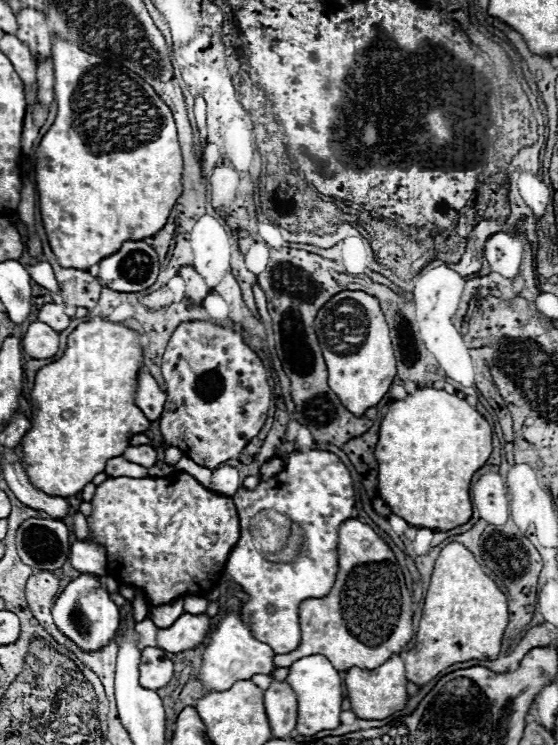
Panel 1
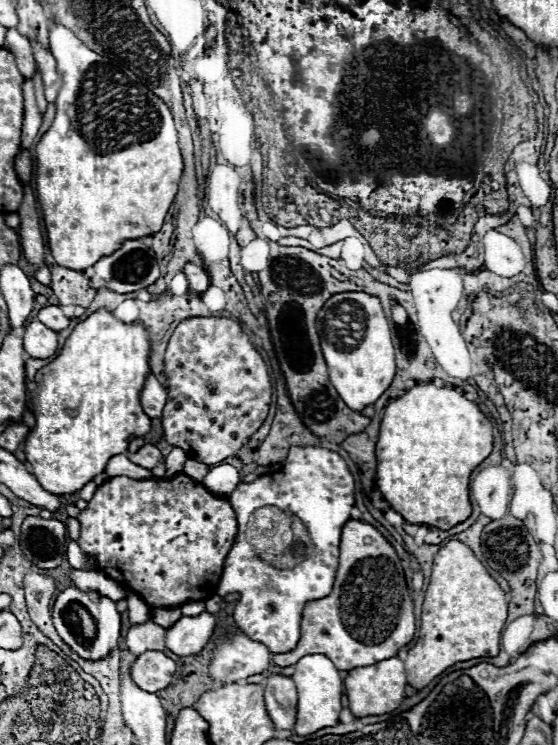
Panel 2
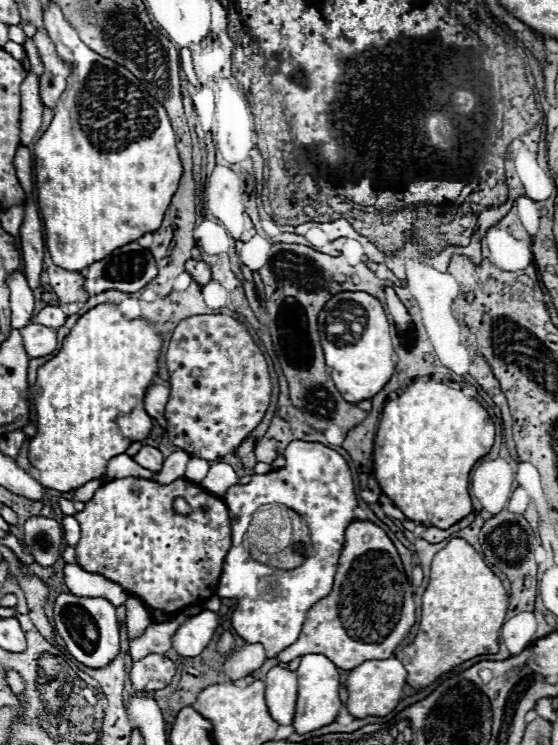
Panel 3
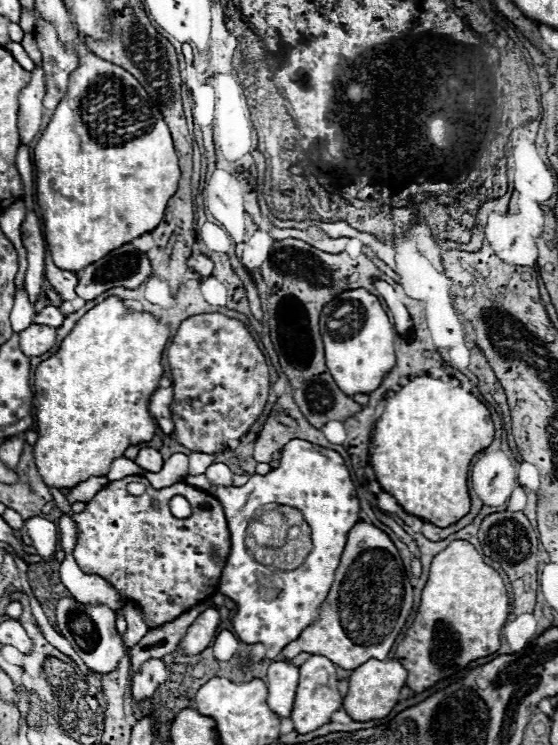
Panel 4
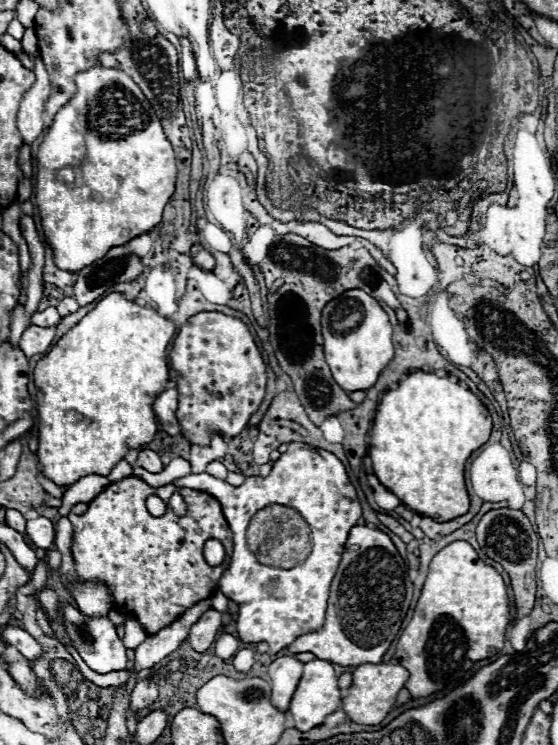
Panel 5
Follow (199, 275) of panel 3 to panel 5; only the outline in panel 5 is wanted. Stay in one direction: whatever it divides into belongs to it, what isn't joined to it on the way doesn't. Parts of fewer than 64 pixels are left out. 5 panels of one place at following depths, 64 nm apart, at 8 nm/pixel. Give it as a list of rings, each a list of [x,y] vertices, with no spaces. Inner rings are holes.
[[[196,244],[192,248],[192,256],[194,256],[194,264],[198,264],[204,270],[212,270],[214,268],[214,256],[206,250],[206,248],[198,248],[200,244]]]

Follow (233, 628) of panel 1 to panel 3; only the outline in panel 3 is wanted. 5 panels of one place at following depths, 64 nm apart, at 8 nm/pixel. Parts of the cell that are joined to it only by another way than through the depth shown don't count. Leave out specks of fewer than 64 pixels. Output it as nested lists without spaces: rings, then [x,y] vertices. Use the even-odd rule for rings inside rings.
[[[244,644],[242,648],[234,650],[224,660],[224,672],[232,680],[246,678],[252,670],[258,670],[266,660],[262,644]]]

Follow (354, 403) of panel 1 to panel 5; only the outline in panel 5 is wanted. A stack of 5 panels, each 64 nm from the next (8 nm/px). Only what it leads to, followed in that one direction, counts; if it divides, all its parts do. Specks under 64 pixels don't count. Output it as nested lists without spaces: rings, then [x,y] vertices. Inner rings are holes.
[[[346,290],[322,310],[324,354],[334,380],[346,390],[368,390],[376,384],[384,366],[394,358],[392,324],[380,304],[364,290]]]

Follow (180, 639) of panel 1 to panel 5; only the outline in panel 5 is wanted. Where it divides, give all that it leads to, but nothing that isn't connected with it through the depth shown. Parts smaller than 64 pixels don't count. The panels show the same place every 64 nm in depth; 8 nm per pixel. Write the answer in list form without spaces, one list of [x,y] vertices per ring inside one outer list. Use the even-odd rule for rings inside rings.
[[[208,610],[204,612],[204,616],[192,626],[190,630],[190,646],[196,650],[196,652],[206,652],[214,640],[216,640],[216,634],[220,630],[220,620],[222,620],[222,614],[216,612],[216,610]]]

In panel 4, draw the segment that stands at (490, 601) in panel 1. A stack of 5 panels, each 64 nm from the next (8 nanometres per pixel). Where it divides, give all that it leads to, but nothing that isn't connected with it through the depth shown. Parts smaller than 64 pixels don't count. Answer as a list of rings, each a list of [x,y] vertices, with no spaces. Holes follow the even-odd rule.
[[[454,540],[448,548],[444,548],[440,554],[434,556],[428,582],[422,590],[416,618],[396,648],[396,660],[402,662],[402,666],[408,670],[406,686],[412,692],[420,694],[438,684],[440,680],[464,670],[466,664],[470,664],[472,660],[494,654],[500,648],[500,634],[506,624],[508,612],[510,612],[508,592],[500,574],[492,566],[484,564],[482,556],[470,542]]]

